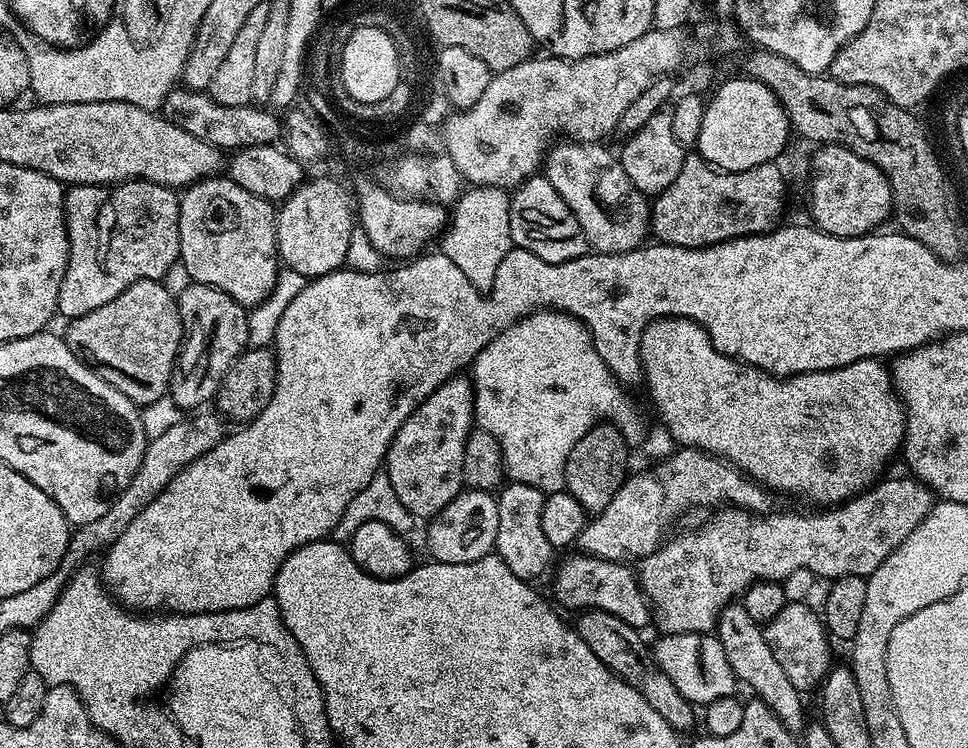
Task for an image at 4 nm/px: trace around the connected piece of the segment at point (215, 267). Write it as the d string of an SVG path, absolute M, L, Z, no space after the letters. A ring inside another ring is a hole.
M217 174L208 177L207 180L200 180L196 184L189 184L186 191L180 196L179 263L181 265L184 264L185 270L188 271L187 279L197 284L209 284L226 294L230 294L230 298L234 298L234 302L238 302L245 310L251 310L257 304L261 304L274 290L275 280L278 278L282 269L282 264L278 259L276 250L276 214L277 209L274 207L273 201L258 198L254 194L250 194L250 190L242 190L242 186L238 186L234 181L225 178L223 175Z

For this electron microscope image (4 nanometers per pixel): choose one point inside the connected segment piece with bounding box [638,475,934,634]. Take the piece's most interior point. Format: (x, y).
(688, 581)

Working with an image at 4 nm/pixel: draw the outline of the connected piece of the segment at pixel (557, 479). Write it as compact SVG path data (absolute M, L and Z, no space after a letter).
M533 312L531 316L523 316L517 324L502 330L472 361L470 379L475 423L498 440L504 455L507 479L534 486L539 492L565 491L566 458L570 450L578 446L578 438L582 438L582 434L590 431L595 424L615 424L629 446L636 446L644 440L644 420L636 413L631 398L624 393L627 391L598 356L588 327L567 312Z

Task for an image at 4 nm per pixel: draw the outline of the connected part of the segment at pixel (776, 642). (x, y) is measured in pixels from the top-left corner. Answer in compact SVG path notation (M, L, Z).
M788 602L774 619L768 621L763 627L764 637L774 653L774 658L781 663L786 678L793 683L795 689L801 692L807 692L810 689L813 691L828 675L834 662L830 648L832 642L827 628L824 627L823 619L809 606L810 604L806 602Z

